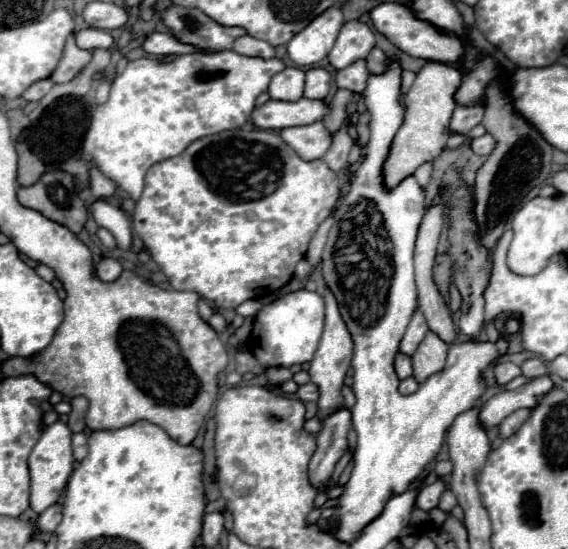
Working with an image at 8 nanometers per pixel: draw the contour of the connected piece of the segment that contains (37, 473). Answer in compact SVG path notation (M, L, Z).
M55 421L49 425L37 445L29 455L29 471L31 471L31 509L35 513L43 513L47 507L55 505L59 495L63 493L67 479L73 471L73 449L71 449L71 429L63 421Z

